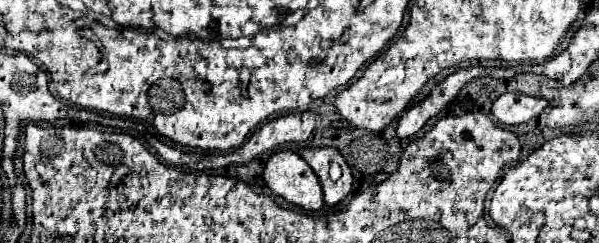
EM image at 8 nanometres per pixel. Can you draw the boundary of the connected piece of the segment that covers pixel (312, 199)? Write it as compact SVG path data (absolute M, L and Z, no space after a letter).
M293 150L275 152L265 164L265 184L287 202L305 210L323 206L323 190L319 178L309 164Z

